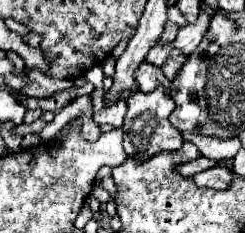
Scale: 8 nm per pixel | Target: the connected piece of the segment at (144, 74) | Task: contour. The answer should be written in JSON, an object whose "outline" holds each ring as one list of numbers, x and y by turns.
{"outline":[[142,61,142,65,136,69,136,83,140,87,140,91,150,93,154,91,158,85,164,85,166,91,170,91,170,81,164,77,160,67,154,67,148,61]]}

